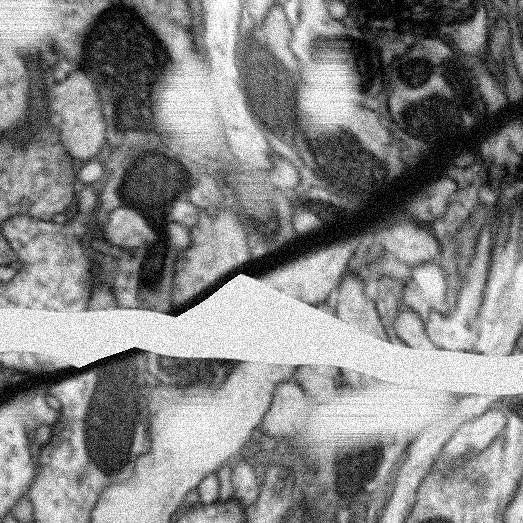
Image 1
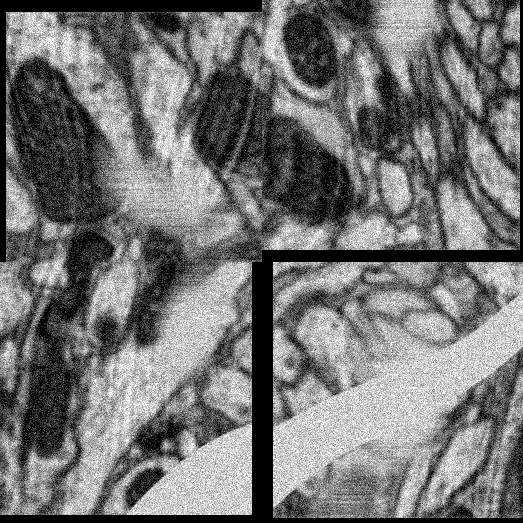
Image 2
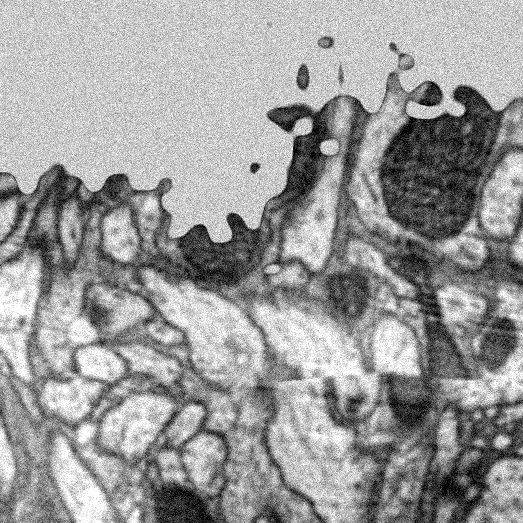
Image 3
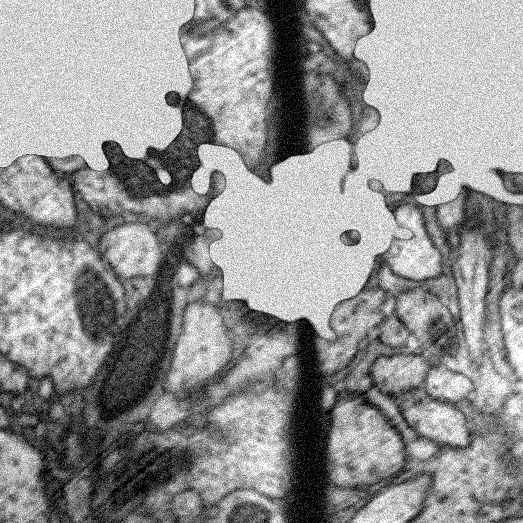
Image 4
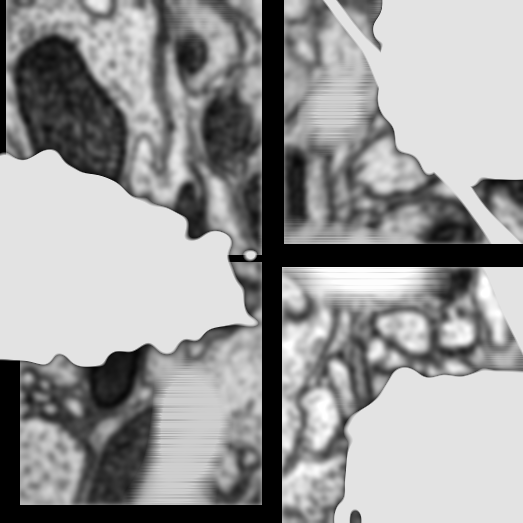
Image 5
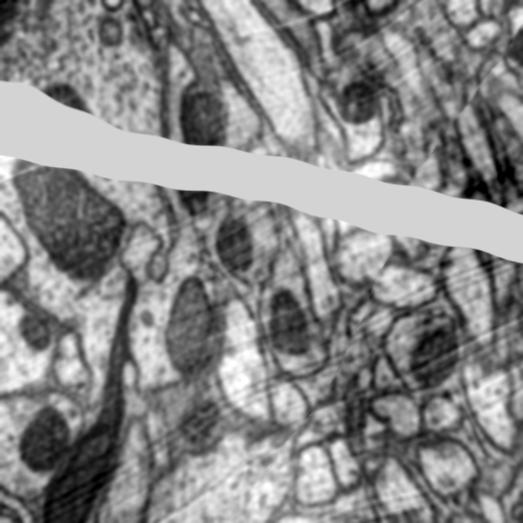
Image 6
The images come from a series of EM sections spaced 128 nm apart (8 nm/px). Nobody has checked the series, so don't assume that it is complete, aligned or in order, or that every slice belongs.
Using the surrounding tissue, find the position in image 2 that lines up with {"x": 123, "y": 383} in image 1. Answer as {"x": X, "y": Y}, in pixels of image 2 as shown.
{"x": 57, "y": 347}

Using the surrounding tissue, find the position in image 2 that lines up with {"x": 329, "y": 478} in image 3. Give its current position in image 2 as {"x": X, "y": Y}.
{"x": 121, "y": 405}

